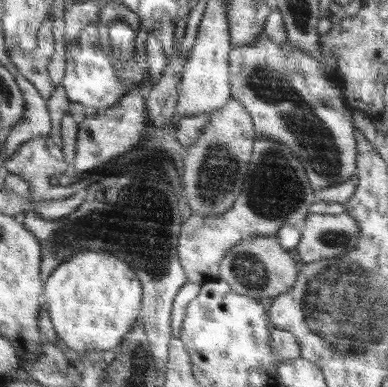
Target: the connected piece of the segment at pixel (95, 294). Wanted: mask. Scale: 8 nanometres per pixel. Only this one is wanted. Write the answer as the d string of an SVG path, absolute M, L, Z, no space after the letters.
M78 251L49 275L45 288L45 308L58 338L74 351L92 353L116 348L139 322L144 297L141 280L126 261L112 253Z

